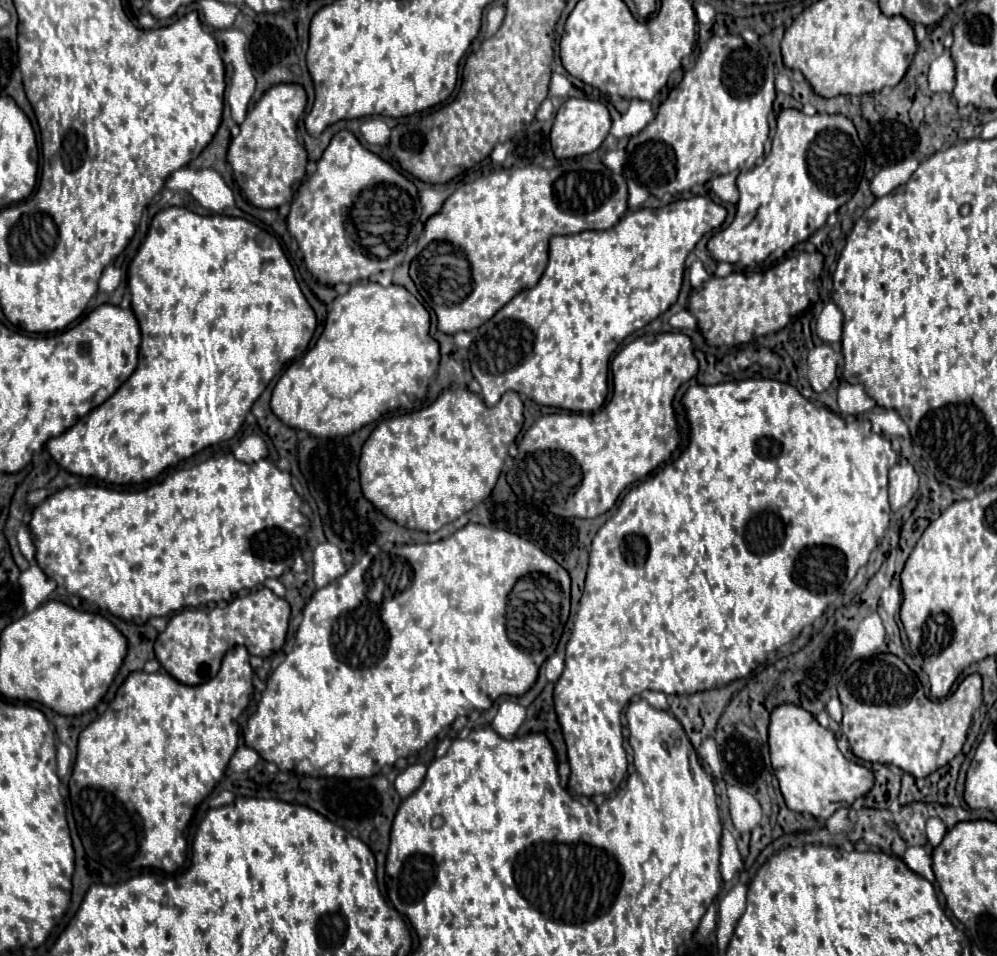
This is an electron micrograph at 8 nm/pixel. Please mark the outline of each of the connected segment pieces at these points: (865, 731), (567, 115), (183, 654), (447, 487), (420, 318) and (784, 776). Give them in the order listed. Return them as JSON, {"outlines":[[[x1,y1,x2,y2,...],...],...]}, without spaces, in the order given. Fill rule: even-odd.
{"outlines":[[[877,654,871,658,855,660,843,674,839,686,839,698,843,704,843,734,849,740,849,746,857,758,863,758,867,762,879,762,879,764,895,764,901,770,913,774,915,778,929,776,929,772,935,772,937,768,945,766,949,760,953,760,967,738,969,724,973,720,975,710,981,706,981,676,971,674,967,676,959,688,947,696,945,700,929,700,923,694,923,686,917,678,917,674,897,656,893,654]],[[567,98,559,108,551,128,551,148,555,158,557,160,575,158,597,150,605,140,605,136,609,134,609,128,611,128,611,118,605,104,593,102,587,98]],[[261,588,243,598,235,598,225,606,181,610,169,618,167,628,157,636,155,656,161,666,183,684,203,684,219,672,221,658,235,644,245,646,253,656,265,658,275,654,285,642,289,614,291,610,287,600,279,598,269,588]],[[445,388,429,406,387,418,375,426,365,440,359,458,359,482,363,496,387,518,405,528,437,532,491,494,499,472,503,470,507,448,517,438,521,424,523,404,519,394,513,390,505,392,493,408,487,408,481,396,469,392,467,388]],[[377,282,353,284,347,294,333,300,325,330,315,346,299,362,293,360,279,378,271,396,271,410,287,426,305,430,311,436,349,436,391,410,419,406,425,398,429,378,437,372,437,366,439,344,429,336,429,312,411,292,395,284,387,288]],[[779,704,773,708,769,716,767,744,781,794,785,798,787,808,793,812,809,812,815,818,827,820,835,810,849,808,853,800,865,796,873,786,871,770,847,760,839,752,833,732,823,728,813,714,809,714,797,704],[827,788,843,788,843,800,835,802,835,794,829,794]]]}

